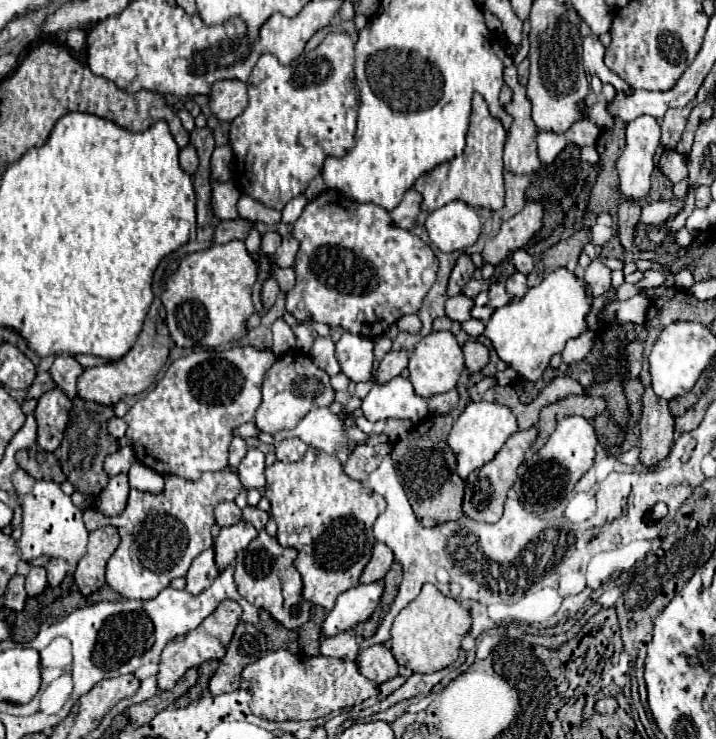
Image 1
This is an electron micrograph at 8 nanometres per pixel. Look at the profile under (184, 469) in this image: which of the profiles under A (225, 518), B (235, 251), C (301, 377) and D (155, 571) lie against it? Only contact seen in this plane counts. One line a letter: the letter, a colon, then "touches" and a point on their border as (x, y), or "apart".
A: apart
B: touches (211, 348)
C: touches (260, 389)
D: touches (198, 477)

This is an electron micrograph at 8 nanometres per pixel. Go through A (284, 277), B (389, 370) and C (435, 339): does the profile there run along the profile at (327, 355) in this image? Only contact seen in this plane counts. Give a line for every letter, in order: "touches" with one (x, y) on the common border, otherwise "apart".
A: apart
B: apart
C: apart

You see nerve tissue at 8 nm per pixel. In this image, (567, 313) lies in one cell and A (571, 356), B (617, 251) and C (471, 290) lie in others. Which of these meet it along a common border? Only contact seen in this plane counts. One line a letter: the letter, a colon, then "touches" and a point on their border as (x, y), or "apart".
A: touches (572, 337)
B: apart
C: apart

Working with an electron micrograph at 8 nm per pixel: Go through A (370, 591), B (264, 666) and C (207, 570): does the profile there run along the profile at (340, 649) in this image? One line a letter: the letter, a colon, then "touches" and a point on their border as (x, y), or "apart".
A: touches (336, 633)
B: touches (337, 657)
C: apart

